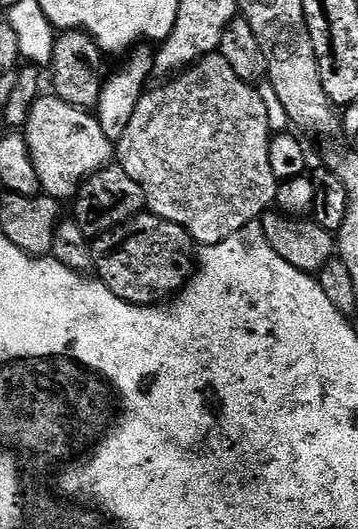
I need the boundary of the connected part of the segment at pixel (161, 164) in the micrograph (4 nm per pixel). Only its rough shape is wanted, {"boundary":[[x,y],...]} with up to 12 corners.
{"boundary":[[218,52],[148,89],[117,165],[212,246],[276,205],[256,87]]}

